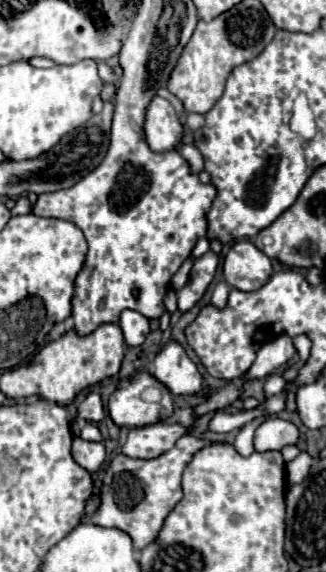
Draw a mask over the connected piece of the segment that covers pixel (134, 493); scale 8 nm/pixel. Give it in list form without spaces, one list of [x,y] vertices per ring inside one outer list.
[[[184,433],[170,451],[154,459],[132,459],[118,453],[104,473],[104,483],[100,489],[100,505],[96,513],[90,517],[90,523],[100,527],[116,527],[132,537],[134,551],[144,549],[158,537],[158,531],[162,529],[166,515],[182,499],[180,475],[184,467],[190,463],[192,455],[198,449],[210,443],[212,441],[208,439]]]

